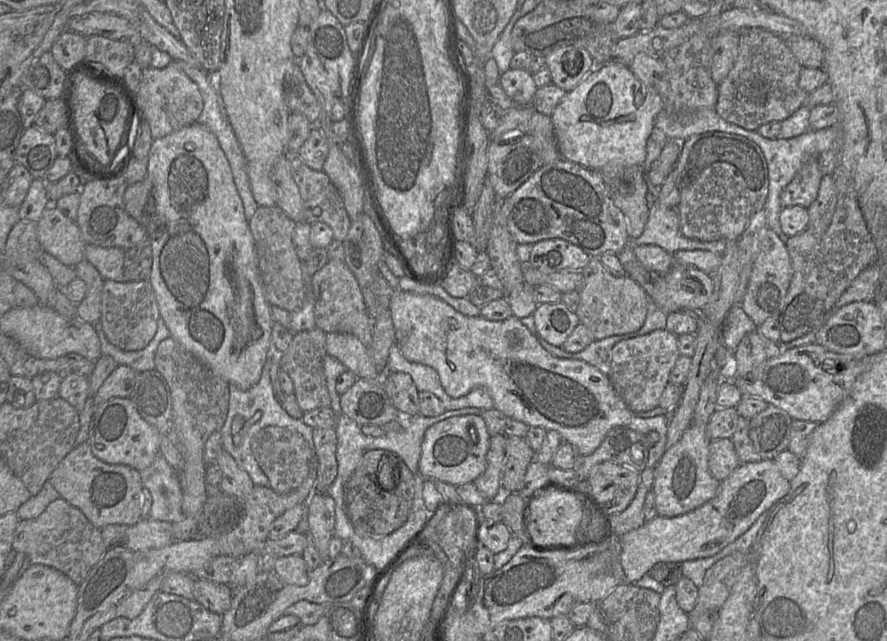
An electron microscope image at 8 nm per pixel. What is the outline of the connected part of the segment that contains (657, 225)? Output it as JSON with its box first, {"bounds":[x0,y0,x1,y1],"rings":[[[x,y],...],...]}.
{"bounds":[631,201,726,254],"rings":[[[656,201],[650,207],[649,218],[643,233],[631,239],[631,247],[637,245],[657,245],[669,254],[683,250],[706,250],[722,254],[726,240],[700,241],[682,235],[676,208],[665,208]]]}

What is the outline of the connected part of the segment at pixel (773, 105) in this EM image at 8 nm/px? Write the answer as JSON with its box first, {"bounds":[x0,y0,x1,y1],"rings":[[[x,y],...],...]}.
{"bounds":[717,30,809,130],"rings":[[[750,30],[740,35],[737,57],[728,75],[718,84],[717,113],[726,121],[747,130],[757,130],[769,122],[782,122],[802,107],[809,93],[799,86],[802,66],[783,40],[768,31]]]}

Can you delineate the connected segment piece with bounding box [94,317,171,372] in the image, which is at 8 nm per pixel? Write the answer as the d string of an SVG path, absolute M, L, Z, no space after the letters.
M160 317L157 332L145 348L137 351L124 351L107 340L99 321L94 324L94 328L100 339L102 355L111 356L118 365L128 366L137 372L155 370L155 354L157 348L162 341L171 336L164 321Z

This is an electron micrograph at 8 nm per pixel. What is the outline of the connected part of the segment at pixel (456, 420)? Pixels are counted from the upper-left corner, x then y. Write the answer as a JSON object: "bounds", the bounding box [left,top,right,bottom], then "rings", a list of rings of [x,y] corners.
{"bounds":[418,415,490,486],"rings":[[[480,415],[455,416],[440,421],[424,434],[418,473],[425,479],[439,480],[454,486],[473,483],[486,469],[490,439]]]}

